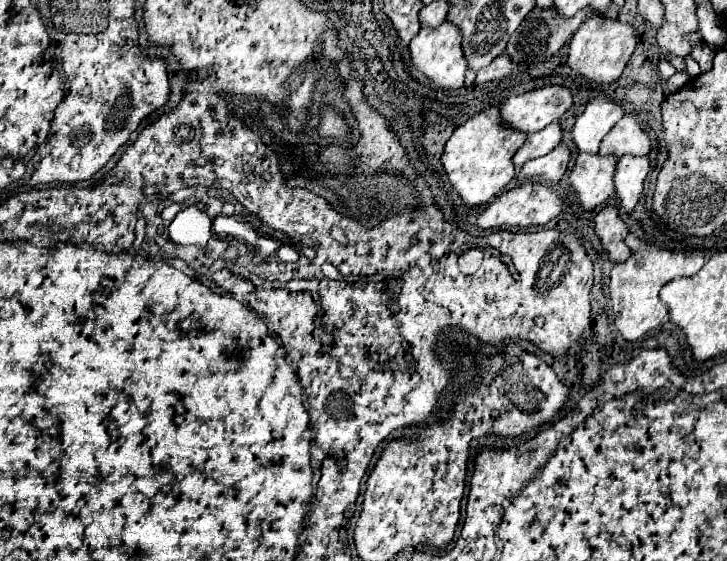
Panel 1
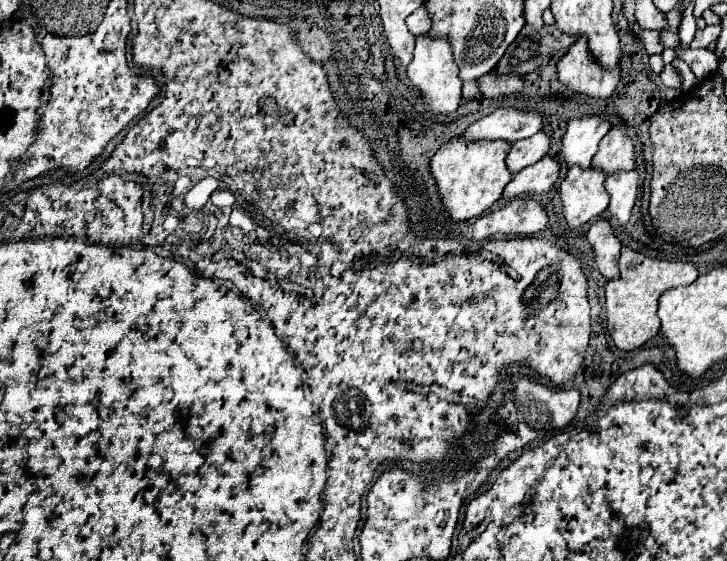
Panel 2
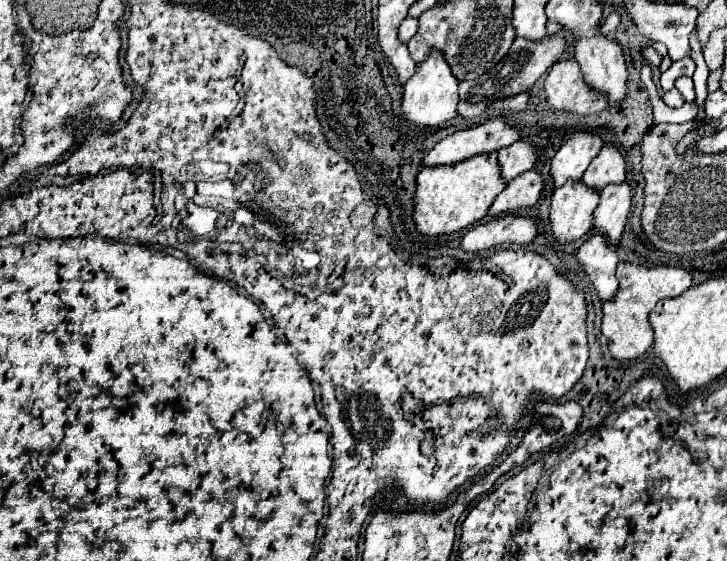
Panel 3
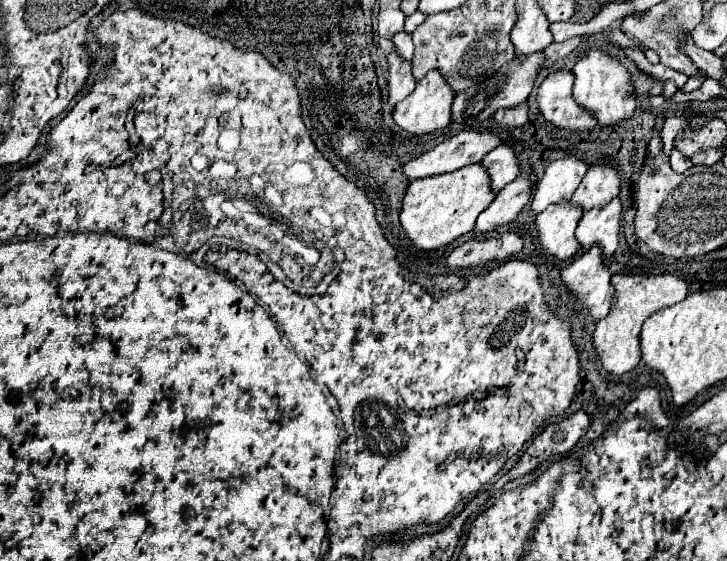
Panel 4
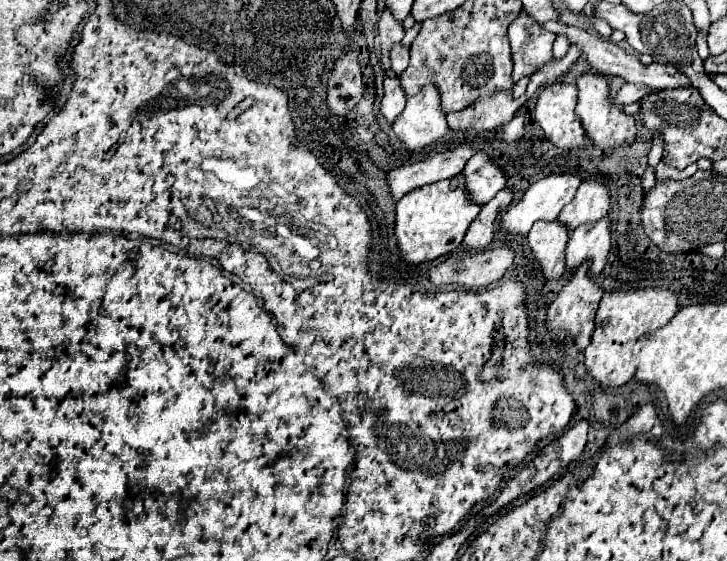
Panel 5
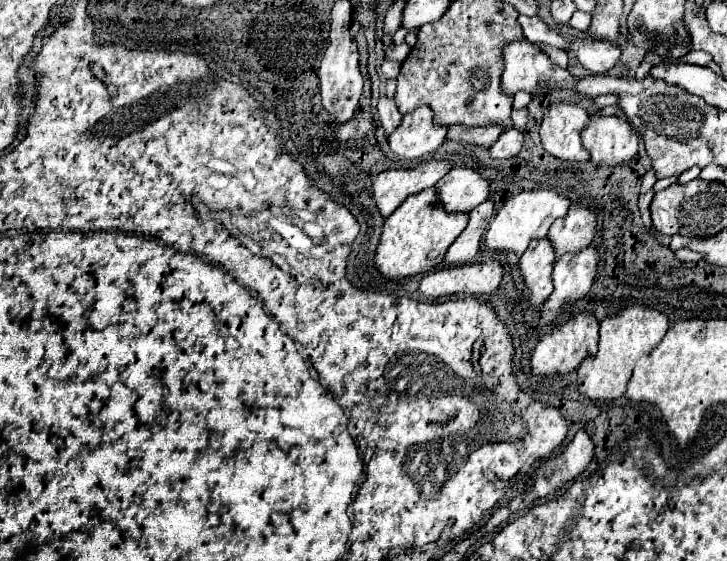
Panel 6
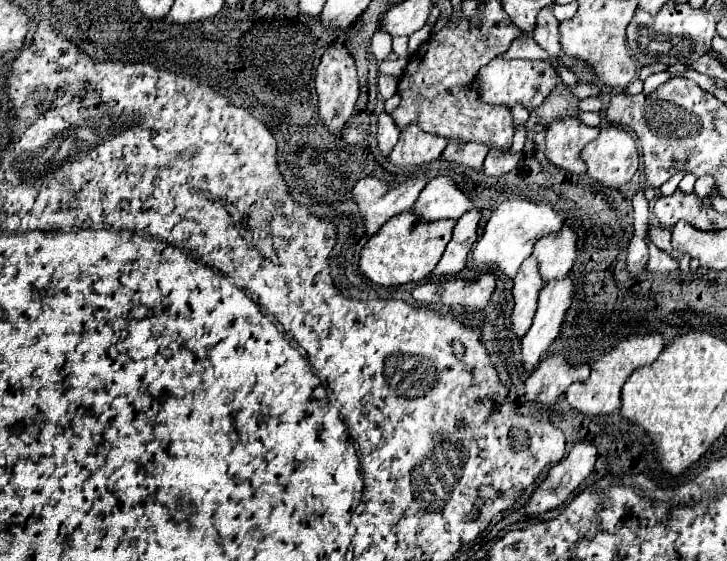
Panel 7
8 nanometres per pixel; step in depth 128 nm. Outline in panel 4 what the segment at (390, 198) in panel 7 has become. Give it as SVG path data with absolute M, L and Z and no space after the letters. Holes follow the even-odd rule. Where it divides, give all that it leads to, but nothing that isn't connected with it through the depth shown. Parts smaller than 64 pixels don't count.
M464 130L438 144L434 150L428 150L426 154L404 164L404 174L408 182L412 182L418 178L460 170L468 164L476 164L478 160L482 160L484 154L488 154L498 144L500 138L494 136L492 132Z

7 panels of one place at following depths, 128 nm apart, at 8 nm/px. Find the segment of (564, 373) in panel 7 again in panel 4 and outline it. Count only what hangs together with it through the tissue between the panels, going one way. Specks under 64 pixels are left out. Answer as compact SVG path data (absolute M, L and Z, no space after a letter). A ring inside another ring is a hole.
M592 246L562 270L564 288L582 304L586 300L586 310L594 322L602 320L614 298L614 288L610 286L610 270L602 262L598 246Z

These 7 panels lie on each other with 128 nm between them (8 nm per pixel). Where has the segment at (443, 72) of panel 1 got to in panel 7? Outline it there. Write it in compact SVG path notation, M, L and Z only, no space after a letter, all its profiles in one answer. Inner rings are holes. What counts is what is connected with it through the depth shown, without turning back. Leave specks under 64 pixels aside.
M412 122L406 130L402 130L398 144L390 154L390 164L400 168L422 166L434 162L442 156L448 140L424 132L416 122Z

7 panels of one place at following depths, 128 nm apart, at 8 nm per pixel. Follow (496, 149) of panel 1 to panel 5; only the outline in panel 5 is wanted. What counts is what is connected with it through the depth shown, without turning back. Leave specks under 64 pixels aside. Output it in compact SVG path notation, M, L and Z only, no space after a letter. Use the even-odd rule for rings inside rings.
M460 174L450 180L440 180L436 184L428 184L408 192L396 204L394 234L398 240L400 260L408 264L422 264L452 254L460 246L470 222L478 216L480 208L482 206L468 200Z

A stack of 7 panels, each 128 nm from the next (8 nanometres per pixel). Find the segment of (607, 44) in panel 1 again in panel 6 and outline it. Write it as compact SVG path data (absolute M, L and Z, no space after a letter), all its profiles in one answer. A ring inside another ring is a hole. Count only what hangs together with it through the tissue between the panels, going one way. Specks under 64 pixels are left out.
M568 102L550 104L540 126L544 150L564 162L568 160L588 162L590 156L582 148L580 140L580 134L588 126L588 120L590 120L588 112L576 104Z

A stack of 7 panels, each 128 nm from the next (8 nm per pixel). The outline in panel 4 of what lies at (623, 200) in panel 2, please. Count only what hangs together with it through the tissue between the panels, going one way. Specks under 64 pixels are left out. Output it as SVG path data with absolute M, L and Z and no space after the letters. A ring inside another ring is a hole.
M614 198L610 204L602 208L592 208L584 212L576 228L576 240L582 248L590 248L592 244L600 246L602 254L608 258L618 248L618 228L620 228L620 198Z

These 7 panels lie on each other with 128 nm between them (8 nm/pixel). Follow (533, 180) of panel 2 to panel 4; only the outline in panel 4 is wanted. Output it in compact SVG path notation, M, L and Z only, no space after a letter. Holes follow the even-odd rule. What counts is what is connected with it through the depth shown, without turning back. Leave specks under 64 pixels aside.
M516 178L514 182L504 186L496 194L494 202L478 216L474 232L490 234L510 224L516 218L516 214L528 204L530 190L532 190L532 184L524 178Z

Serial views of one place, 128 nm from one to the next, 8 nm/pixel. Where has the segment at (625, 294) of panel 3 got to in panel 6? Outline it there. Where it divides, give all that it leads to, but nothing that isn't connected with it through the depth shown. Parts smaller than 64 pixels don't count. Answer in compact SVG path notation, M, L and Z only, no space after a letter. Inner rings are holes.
M628 306L616 316L608 316L600 324L600 342L598 352L592 358L586 358L578 368L578 392L594 402L618 400L626 394L626 384L632 376L632 368L638 356L644 356L660 344L668 332L668 318L656 310L644 306Z

